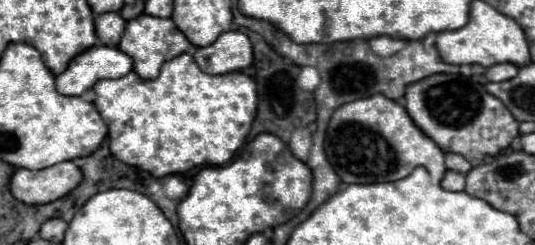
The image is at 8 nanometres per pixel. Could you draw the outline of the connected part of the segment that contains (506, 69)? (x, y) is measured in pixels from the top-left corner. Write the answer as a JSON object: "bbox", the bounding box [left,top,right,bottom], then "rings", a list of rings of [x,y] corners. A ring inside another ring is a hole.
{"bbox":[485,64,519,82],"rings":[[[495,64],[495,66],[489,66],[485,76],[489,82],[503,82],[503,80],[511,80],[515,78],[519,72],[519,66],[515,64]]]}

